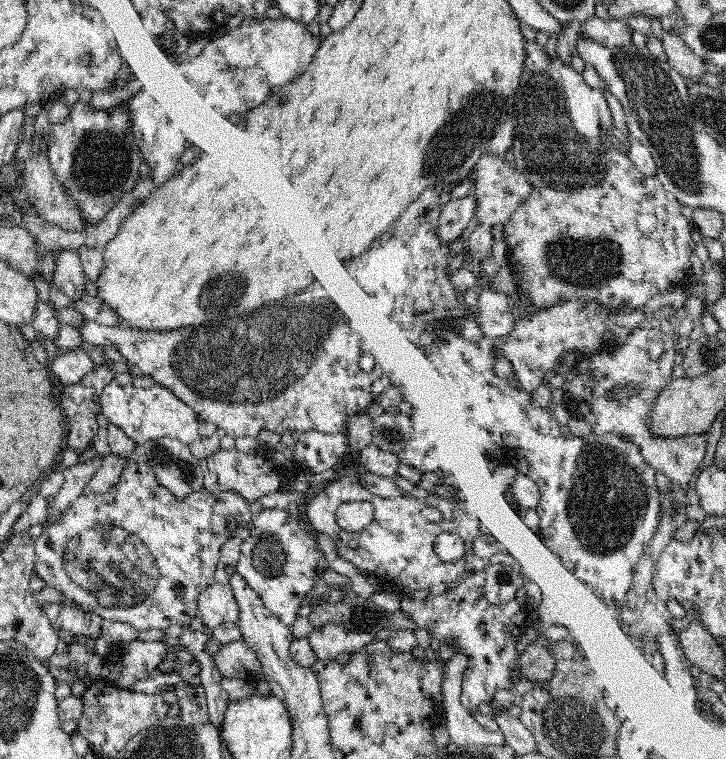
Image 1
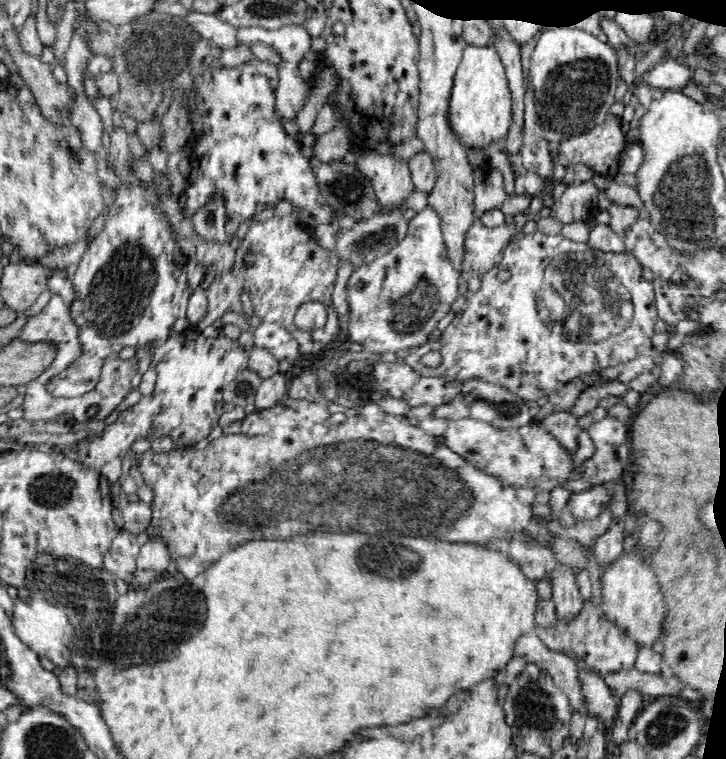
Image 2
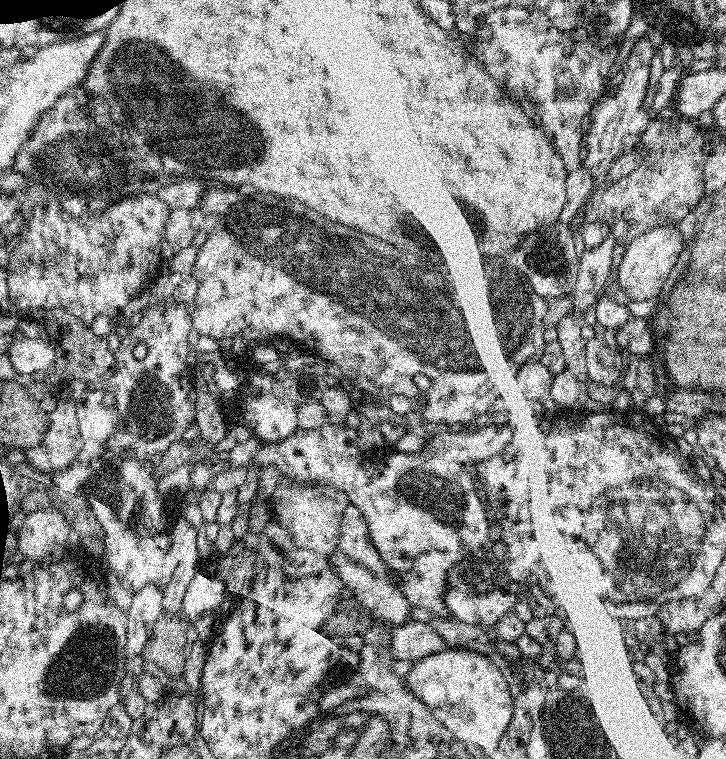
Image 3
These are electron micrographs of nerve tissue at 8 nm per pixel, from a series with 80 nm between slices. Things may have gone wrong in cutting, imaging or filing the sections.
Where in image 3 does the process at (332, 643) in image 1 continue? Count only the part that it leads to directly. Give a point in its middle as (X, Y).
(387, 602)

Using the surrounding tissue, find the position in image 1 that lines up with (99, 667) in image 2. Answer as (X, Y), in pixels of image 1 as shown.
(537, 76)

